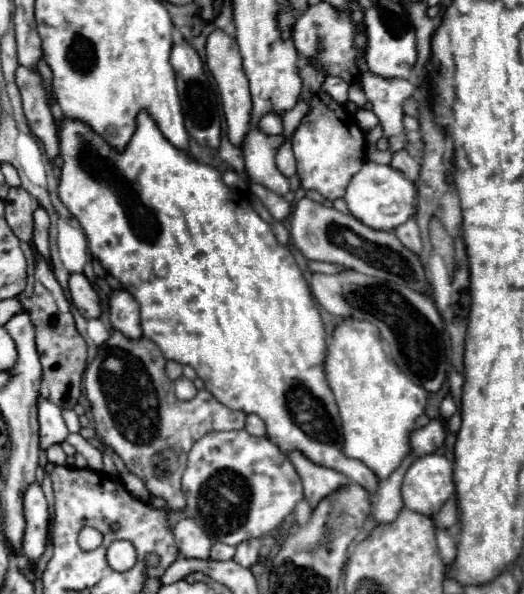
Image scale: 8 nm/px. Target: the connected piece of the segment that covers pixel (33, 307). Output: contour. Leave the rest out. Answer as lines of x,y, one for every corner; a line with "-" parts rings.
40,255
36,259
34,293
30,299
24,301
24,307
36,329
36,347
38,347
40,363
44,367
44,379
48,381
48,389
50,389
48,399
60,409
72,409
82,395
82,375
86,371
88,349
86,349
86,341
76,331
70,303
62,287
58,285
52,269

